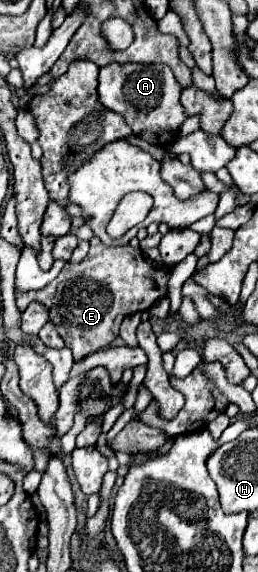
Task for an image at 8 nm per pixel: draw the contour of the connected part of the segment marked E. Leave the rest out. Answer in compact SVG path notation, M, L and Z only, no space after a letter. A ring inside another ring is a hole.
M96 237L90 239L90 251L80 263L66 263L60 275L50 281L48 293L46 287L40 291L16 291L16 305L20 311L28 307L30 301L42 301L46 305L46 295L52 297L50 321L56 325L60 337L66 341L66 347L72 351L74 361L82 361L84 357L108 347L118 337L118 327L126 315L134 315L138 311L148 311L154 301L168 293L168 267L150 267L140 249L130 245L126 247L106 247ZM80 281L94 281L96 285L76 285Z

